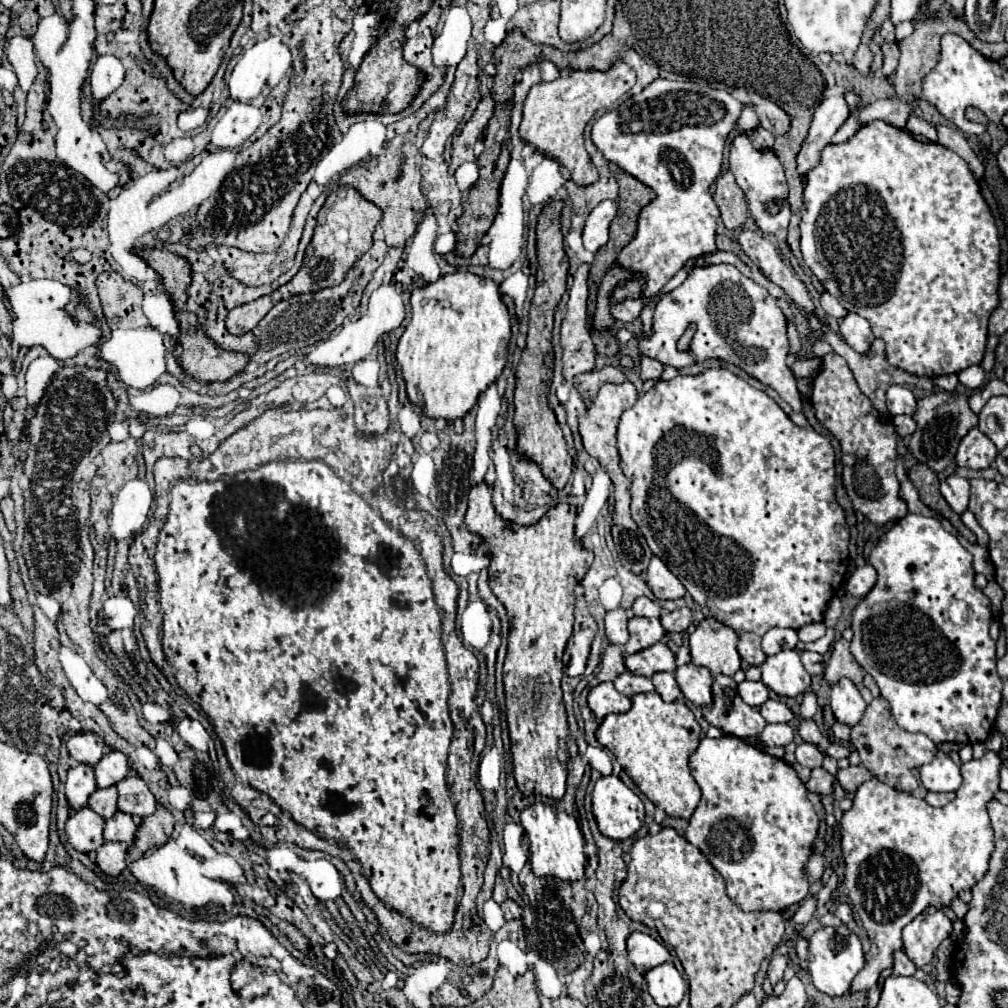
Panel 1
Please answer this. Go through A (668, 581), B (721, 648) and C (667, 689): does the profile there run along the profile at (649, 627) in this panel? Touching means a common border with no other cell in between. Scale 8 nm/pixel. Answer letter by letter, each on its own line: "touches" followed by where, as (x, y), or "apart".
A: apart
B: apart
C: apart

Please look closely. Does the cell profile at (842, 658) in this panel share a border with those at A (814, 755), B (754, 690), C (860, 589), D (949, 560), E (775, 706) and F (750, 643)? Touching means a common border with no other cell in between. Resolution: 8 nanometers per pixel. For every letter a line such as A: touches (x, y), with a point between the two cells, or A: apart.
A: apart
B: apart
C: apart
D: touches (855, 658)
E: apart
F: apart

